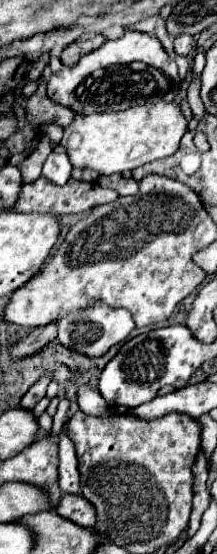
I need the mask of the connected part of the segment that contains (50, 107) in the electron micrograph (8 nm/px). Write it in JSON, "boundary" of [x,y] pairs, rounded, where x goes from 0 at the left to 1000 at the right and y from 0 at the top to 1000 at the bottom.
{"boundary":[[[198,144],[180,148],[180,162],[124,177],[115,213],[143,227],[207,227],[207,224],[244,224],[263,217],[263,224],[281,231],[309,231],[346,217],[346,209],[355,206],[327,195],[290,195],[217,177]]]}

